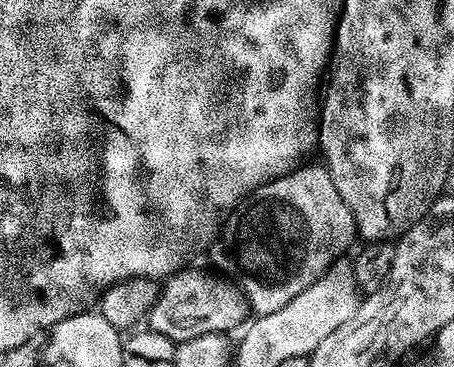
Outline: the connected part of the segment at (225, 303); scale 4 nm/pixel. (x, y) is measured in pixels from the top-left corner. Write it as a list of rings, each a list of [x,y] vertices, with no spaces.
[[[188,265],[162,280],[157,301],[145,320],[150,330],[161,333],[161,337],[169,337],[176,344],[204,333],[238,332],[249,319],[247,299],[238,285],[214,270],[202,271],[195,266]]]

